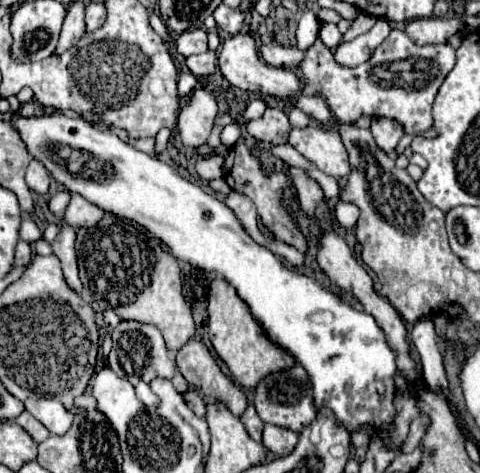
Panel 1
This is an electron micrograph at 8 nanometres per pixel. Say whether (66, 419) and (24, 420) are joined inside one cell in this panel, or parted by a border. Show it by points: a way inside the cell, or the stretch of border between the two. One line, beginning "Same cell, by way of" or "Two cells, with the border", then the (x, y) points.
Two cells, with the border (26, 411), (30, 412), (41, 424), (44, 424), (51, 435)

